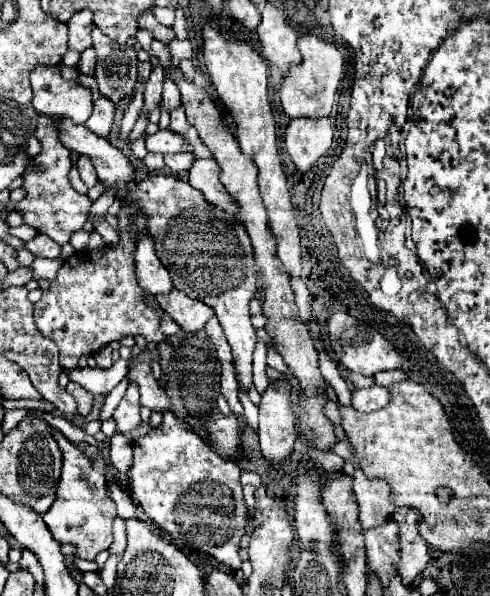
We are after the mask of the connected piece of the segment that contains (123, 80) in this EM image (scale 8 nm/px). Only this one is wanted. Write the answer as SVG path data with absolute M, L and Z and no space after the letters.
M93 27L93 49L97 51L97 69L95 79L99 85L99 93L111 99L115 105L127 97L133 95L135 83L137 83L137 53L133 47L121 47L117 43L111 43L109 37L105 37L97 27Z

